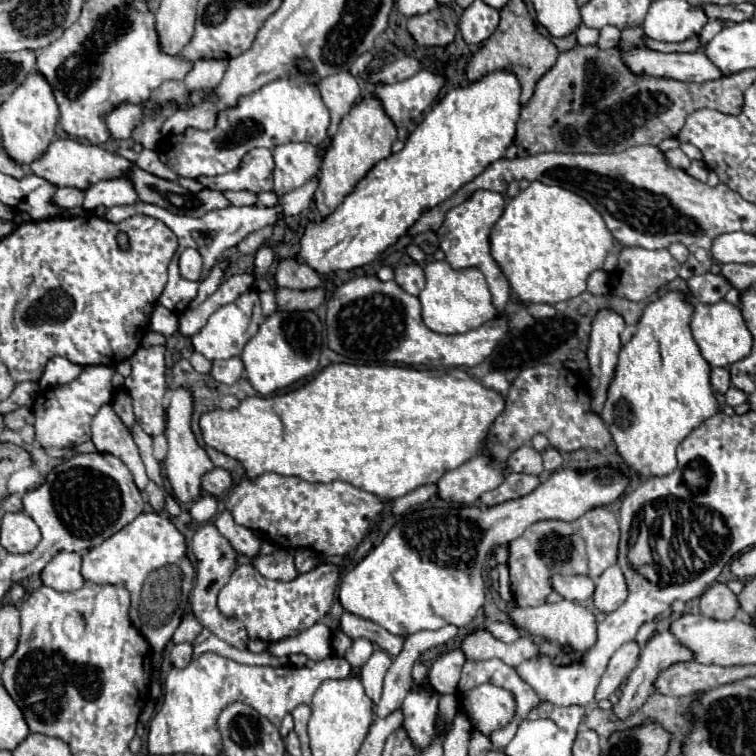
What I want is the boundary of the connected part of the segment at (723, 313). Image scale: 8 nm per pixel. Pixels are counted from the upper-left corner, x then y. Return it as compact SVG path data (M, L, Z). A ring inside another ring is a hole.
M725 300L717 302L717 304L695 304L693 316L691 316L691 332L693 338L703 354L703 358L711 364L711 366L727 366L733 364L737 360L743 360L749 352L751 352L751 334L745 326L745 320L741 316L741 310Z

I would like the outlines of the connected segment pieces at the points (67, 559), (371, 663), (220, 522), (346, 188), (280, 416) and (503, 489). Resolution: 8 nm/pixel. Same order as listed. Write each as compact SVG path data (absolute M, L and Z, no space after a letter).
M61 552L41 570L41 582L59 592L79 590L85 580L81 576L81 556L75 552Z
M377 650L367 662L365 666L361 668L361 682L365 686L365 692L367 696L377 704L379 698L381 698L381 692L383 692L383 678L385 678L385 672L389 670L391 666L391 656L385 654L383 650Z
M223 510L217 518L215 518L215 526L219 528L219 532L231 542L231 546L245 556L255 556L259 552L259 538L245 526L235 524L233 516L229 514L229 510Z
M365 98L361 104L353 106L353 110L341 120L331 146L327 148L323 162L321 162L321 184L315 192L315 206L321 218L327 218L335 212L335 208L349 196L355 184L379 162L389 158L391 144L397 140L397 128L383 112L381 102L377 98Z
M329 364L327 368L323 368L311 382L303 384L301 388L295 388L287 394L275 394L269 398L261 398L261 396L251 396L239 402L237 408L233 410L209 410L201 416L199 426L201 426L201 436L205 440L207 446L219 450L221 454L227 454L235 460L239 460L245 468L245 476L247 478L257 478L265 472L277 472L281 476L297 476L301 480L307 482L331 482L331 480L343 480L349 482L365 492L371 492L375 496L379 496L381 500L395 500L399 496L405 496L407 492L423 486L423 484L431 484L437 482L443 472L447 470L455 470L457 466L465 464L469 458L473 458L479 448L481 442L487 438L487 432L493 424L493 420L503 412L505 408L505 400L501 394L485 388L479 380L475 380L473 376L469 376L467 372L463 372L461 368L439 368L439 370L415 370L415 368L407 368L407 366L393 366L393 364L381 364L381 366L355 366L355 364Z
M509 472L509 474L505 474L505 480L501 482L499 488L481 494L481 502L483 502L485 506L495 506L495 504L513 500L513 498L521 498L521 496L533 492L539 484L541 484L539 476Z

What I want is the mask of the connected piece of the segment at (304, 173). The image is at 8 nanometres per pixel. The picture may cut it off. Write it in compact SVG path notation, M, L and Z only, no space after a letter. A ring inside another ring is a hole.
M291 142L277 146L273 150L275 158L275 194L283 196L305 182L309 182L319 172L317 148L307 142Z

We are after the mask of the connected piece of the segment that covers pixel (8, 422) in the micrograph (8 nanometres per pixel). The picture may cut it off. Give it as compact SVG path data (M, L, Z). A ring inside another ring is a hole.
M17 408L9 414L5 414L5 426L11 430L21 430L25 424L33 424L33 408Z

